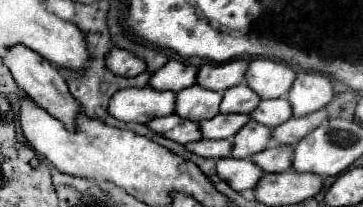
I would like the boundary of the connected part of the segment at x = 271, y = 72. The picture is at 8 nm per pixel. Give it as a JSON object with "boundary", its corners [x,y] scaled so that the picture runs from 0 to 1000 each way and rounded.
{"boundary":[[[700,285],[678,343],[678,401],[700,430],[716,478],[782,469],[810,401],[815,343],[782,304],[744,285]]]}

